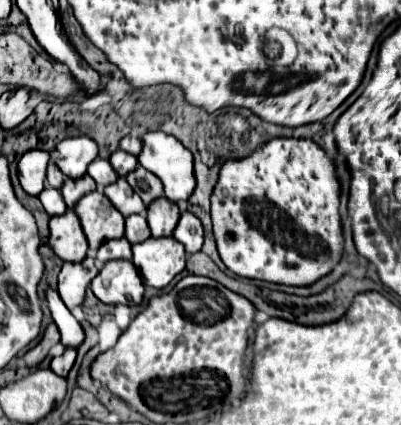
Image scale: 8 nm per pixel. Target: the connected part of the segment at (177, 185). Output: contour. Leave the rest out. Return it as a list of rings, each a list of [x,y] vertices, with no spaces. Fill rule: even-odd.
[[[156,131],[156,133],[144,133],[142,135],[142,153],[138,155],[138,163],[152,171],[162,183],[164,183],[164,193],[170,201],[178,203],[178,201],[188,201],[190,193],[194,191],[194,185],[196,185],[196,179],[194,179],[194,163],[192,163],[192,157],[190,157],[190,151],[184,149],[184,145],[176,139],[176,137],[170,137],[162,131]]]

